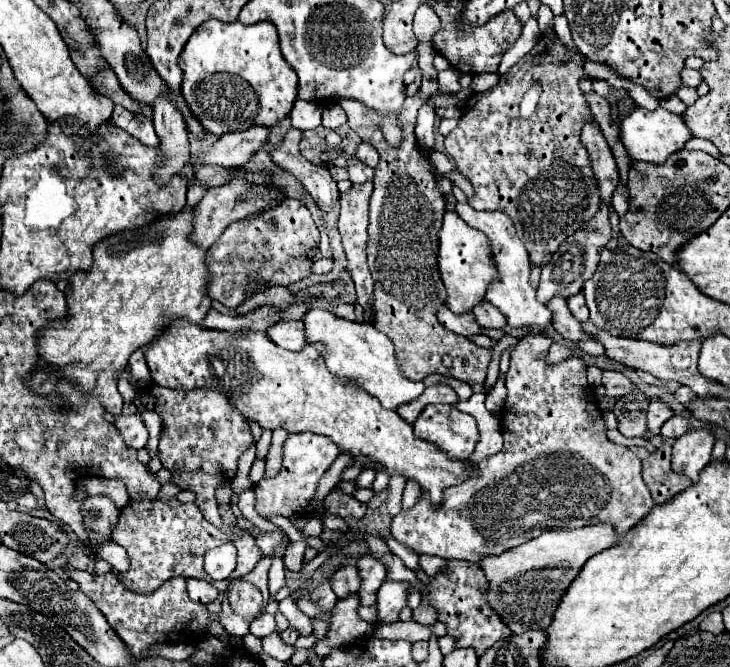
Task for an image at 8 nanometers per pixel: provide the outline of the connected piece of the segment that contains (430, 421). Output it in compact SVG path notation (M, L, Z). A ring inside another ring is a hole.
M428 405L414 423L414 435L418 439L426 439L434 443L450 459L458 459L458 461L464 461L478 443L478 427L474 417L458 411L454 405Z

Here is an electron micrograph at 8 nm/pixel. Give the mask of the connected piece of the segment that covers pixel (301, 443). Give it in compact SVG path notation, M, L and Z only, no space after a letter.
M310 431L288 435L288 439L284 441L282 469L274 477L262 477L262 481L254 485L258 515L264 519L270 519L274 515L296 519L298 515L306 513L314 505L320 479L338 455L340 447L336 447L334 441L328 441L328 437L324 435L316 435Z

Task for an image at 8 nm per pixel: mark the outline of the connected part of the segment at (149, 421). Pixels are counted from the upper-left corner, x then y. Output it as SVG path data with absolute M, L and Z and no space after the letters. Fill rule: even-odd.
M146 411L146 413L142 413L142 419L144 419L144 424L149 432L146 449L148 449L150 457L154 457L156 449L158 449L160 433L162 433L162 415L158 411Z

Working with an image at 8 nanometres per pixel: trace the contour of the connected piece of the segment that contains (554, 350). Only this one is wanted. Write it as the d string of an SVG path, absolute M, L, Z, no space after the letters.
M554 343L552 347L550 347L550 355L546 357L550 363L554 361L562 361L562 359L566 359L566 357L570 357L570 355L574 355L566 345L558 345L558 343Z

